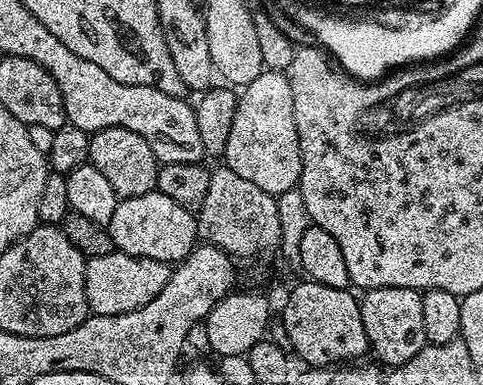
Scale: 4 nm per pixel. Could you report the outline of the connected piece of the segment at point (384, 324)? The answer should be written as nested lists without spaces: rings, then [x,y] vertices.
[[[377,287],[366,290],[359,297],[361,324],[365,327],[370,352],[372,354],[375,352],[374,360],[376,362],[382,363],[384,366],[387,364],[387,367],[404,365],[409,363],[409,359],[413,359],[413,355],[417,355],[417,351],[421,351],[428,345],[429,342],[425,335],[425,314],[421,312],[422,298],[423,293],[420,290],[409,287]]]

